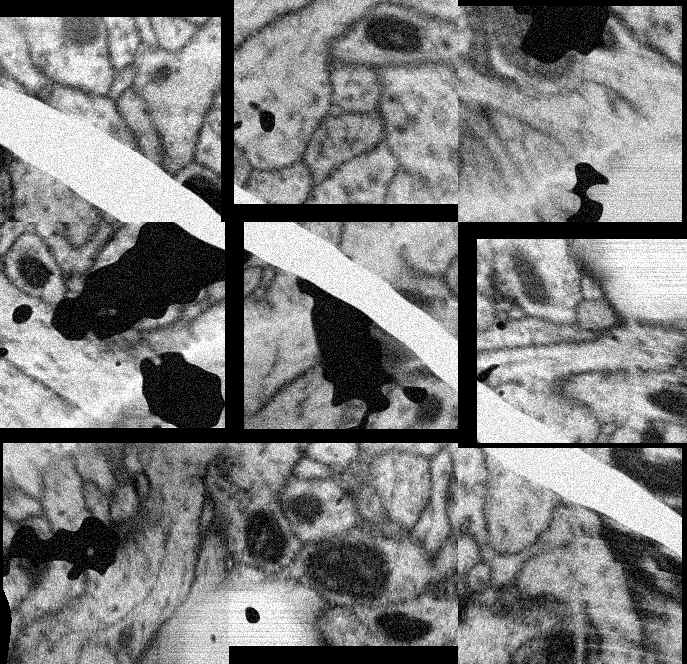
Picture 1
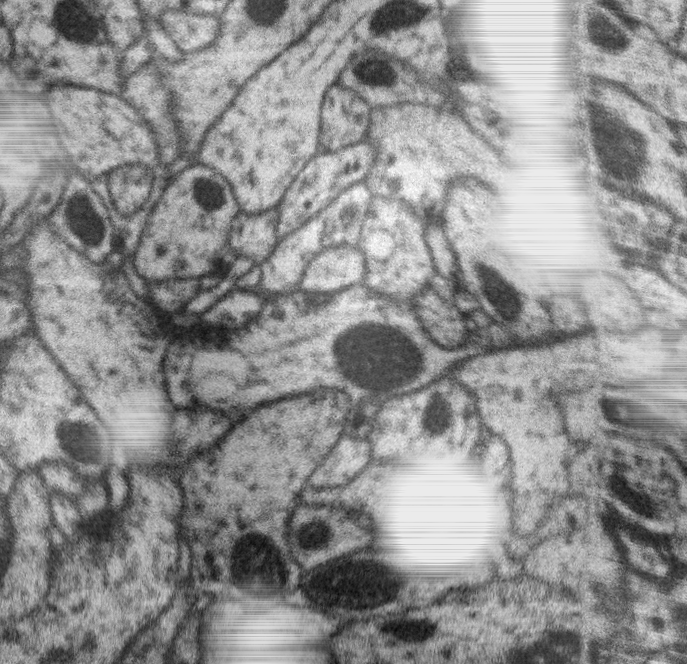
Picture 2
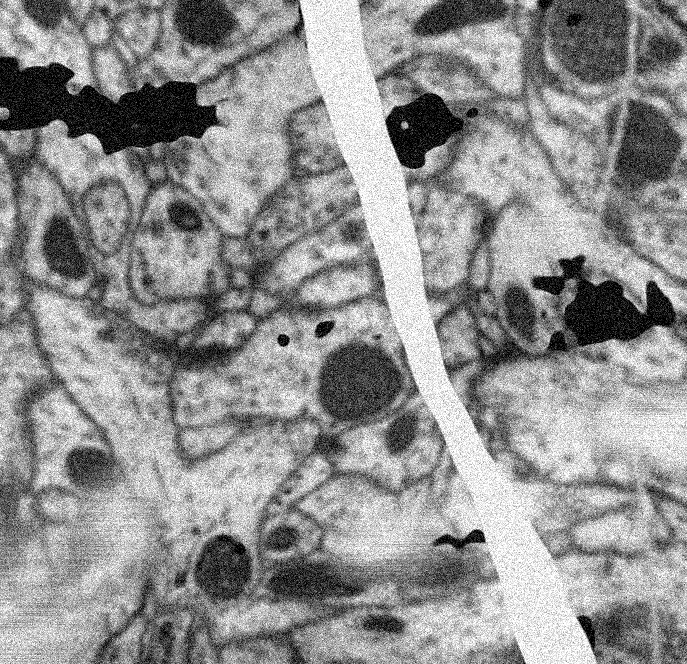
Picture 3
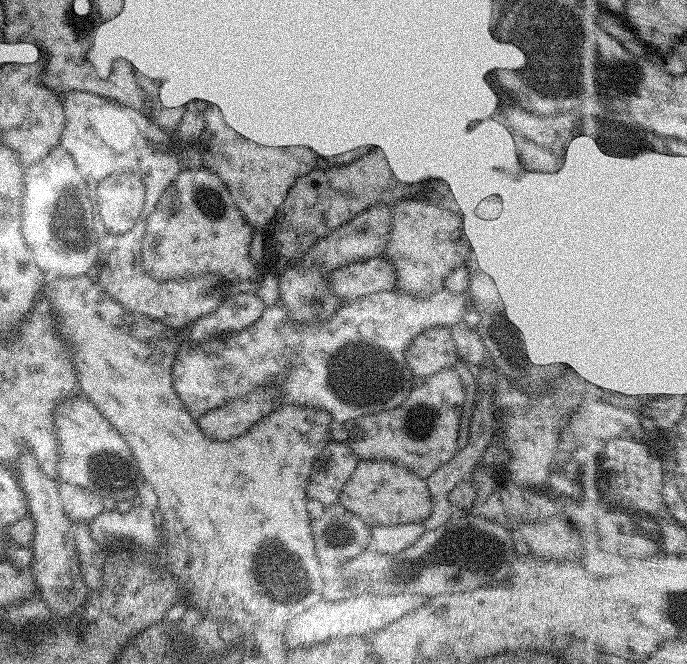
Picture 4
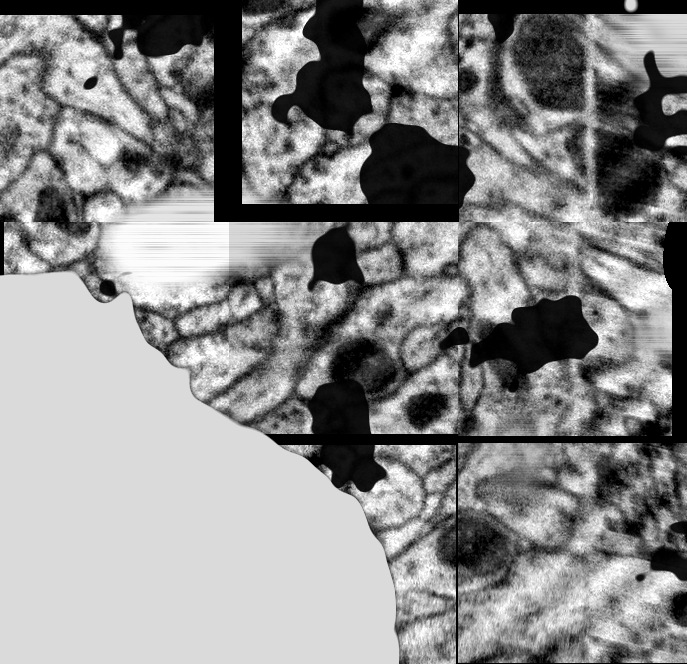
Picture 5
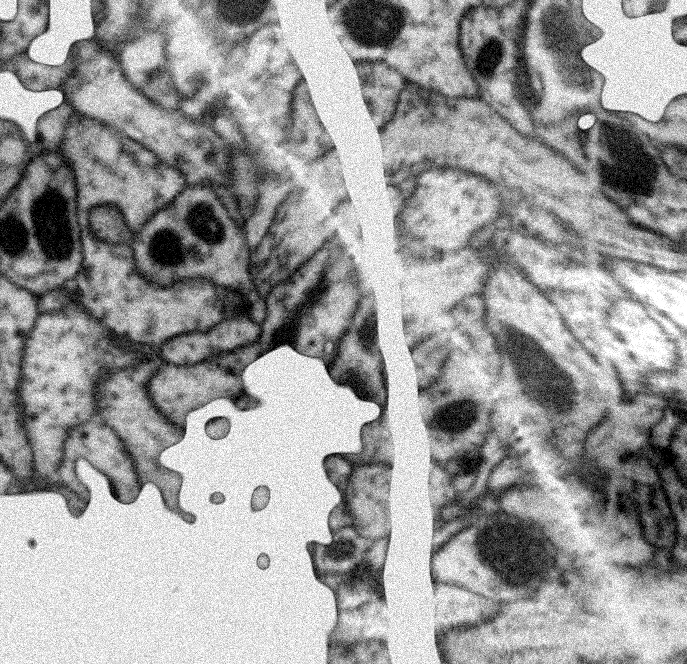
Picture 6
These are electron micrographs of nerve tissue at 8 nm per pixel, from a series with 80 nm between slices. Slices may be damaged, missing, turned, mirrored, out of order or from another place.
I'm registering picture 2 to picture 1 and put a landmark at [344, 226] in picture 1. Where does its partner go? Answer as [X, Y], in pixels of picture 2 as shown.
[310, 263]

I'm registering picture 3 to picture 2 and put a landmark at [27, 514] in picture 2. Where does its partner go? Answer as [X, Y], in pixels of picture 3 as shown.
[21, 533]

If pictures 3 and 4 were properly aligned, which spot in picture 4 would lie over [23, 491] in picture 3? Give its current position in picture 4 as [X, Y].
[44, 488]

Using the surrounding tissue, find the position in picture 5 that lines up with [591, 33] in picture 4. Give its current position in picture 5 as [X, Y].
[591, 47]

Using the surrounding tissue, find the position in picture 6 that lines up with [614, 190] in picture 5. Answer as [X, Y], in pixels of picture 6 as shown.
[616, 181]

